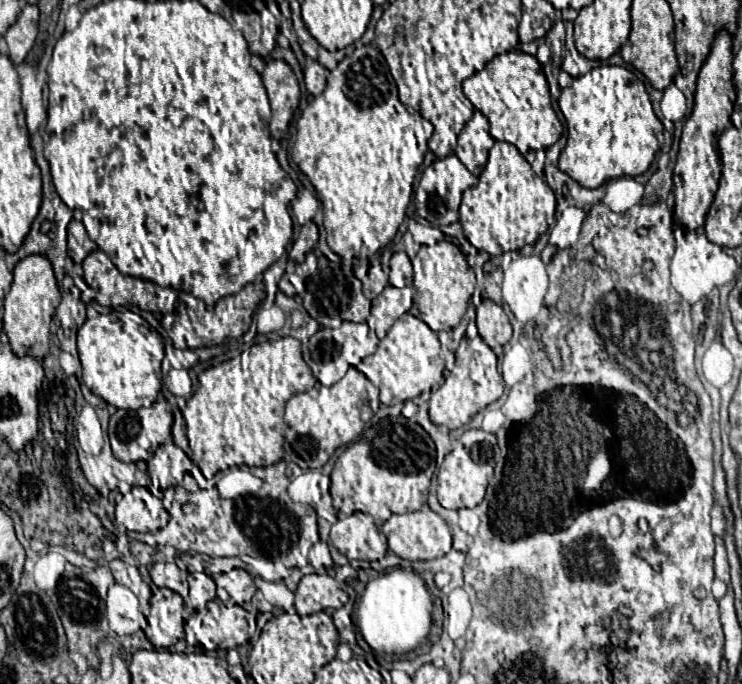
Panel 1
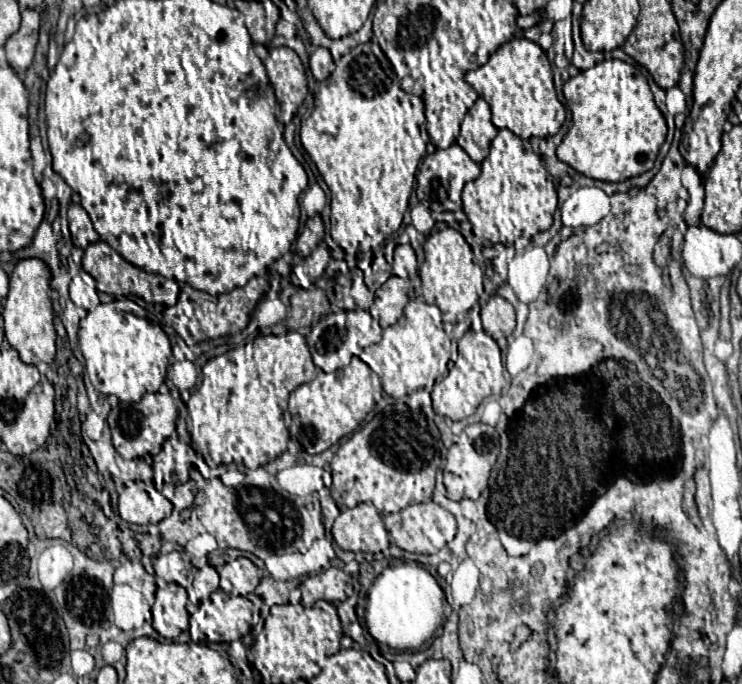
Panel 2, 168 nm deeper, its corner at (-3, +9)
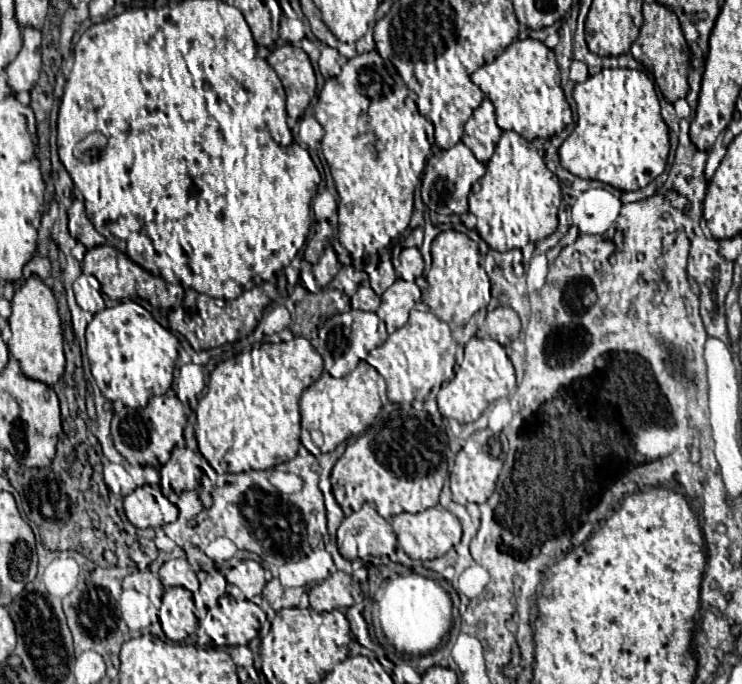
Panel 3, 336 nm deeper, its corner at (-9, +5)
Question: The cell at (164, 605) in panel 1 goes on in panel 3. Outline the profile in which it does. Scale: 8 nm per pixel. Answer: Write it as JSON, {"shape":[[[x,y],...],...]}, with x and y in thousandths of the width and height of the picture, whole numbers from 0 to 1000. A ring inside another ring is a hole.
{"shape":[[[230,858],[222,863],[218,873],[214,906],[226,934],[247,939],[264,923],[267,906],[278,896],[267,895],[255,863],[247,858]]]}

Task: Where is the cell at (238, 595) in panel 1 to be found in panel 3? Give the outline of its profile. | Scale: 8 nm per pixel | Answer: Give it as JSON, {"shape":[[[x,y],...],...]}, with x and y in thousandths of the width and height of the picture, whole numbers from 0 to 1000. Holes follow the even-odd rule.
{"shape":[[[313,817],[310,823],[305,823],[302,844],[306,849],[302,870],[307,868],[318,879],[338,877],[340,873],[350,870],[360,851],[353,826],[340,817]]]}

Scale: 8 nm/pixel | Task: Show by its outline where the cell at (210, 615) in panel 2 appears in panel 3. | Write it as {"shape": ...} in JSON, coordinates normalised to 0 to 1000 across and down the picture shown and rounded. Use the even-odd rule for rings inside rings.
{"shape":[[[309,870],[294,877],[291,887],[283,890],[267,912],[265,943],[319,944],[333,943],[348,930],[344,912],[350,912],[345,901],[358,901],[356,893],[338,879],[318,879]]]}

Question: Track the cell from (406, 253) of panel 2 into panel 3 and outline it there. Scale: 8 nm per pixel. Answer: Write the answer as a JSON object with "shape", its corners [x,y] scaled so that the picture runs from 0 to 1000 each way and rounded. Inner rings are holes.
{"shape":[[[561,361],[543,363],[538,374],[540,393],[536,404],[547,411],[559,411],[570,402],[571,380],[566,365]]]}

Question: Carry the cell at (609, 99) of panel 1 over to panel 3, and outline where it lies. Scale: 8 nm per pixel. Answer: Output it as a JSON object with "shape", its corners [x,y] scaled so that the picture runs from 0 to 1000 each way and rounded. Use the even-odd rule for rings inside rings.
{"shape":[[[811,101],[774,127],[779,156],[779,180],[768,200],[755,215],[755,238],[771,256],[784,262],[806,262],[838,279],[860,279],[881,265],[898,241],[900,230],[900,183],[889,168],[881,121],[860,101]]]}

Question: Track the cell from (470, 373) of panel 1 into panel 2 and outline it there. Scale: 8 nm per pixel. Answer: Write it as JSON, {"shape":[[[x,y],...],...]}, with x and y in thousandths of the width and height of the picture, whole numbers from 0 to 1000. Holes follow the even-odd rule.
{"shape":[[[633,481],[617,499],[617,525],[612,537],[606,539],[604,551],[598,551],[593,560],[585,563],[582,592],[590,607],[606,610],[609,615],[620,615],[620,613],[633,610],[652,580],[674,575],[679,563],[682,563],[682,551],[679,551],[679,531],[674,522],[674,507],[650,481],[647,484]]]}

